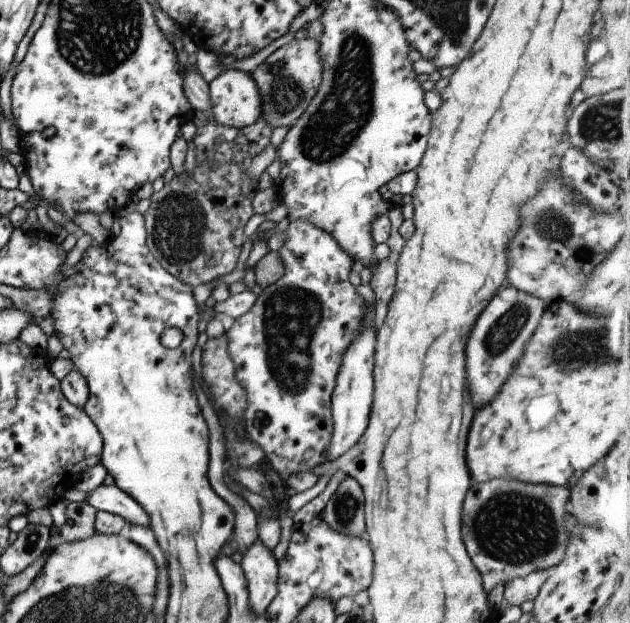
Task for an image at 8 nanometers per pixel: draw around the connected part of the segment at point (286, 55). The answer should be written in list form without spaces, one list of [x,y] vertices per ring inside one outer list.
[[[312,38],[295,39],[282,45],[270,53],[250,73],[258,93],[262,97],[262,115],[271,129],[276,127],[290,127],[300,115],[320,85],[322,79],[322,63],[318,59],[318,41]]]

